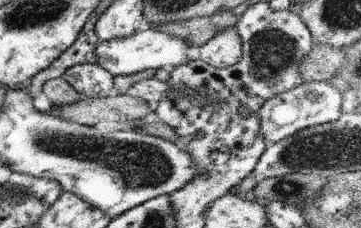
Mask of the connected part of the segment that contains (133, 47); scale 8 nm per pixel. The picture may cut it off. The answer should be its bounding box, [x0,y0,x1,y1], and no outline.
[95,26,190,76]

